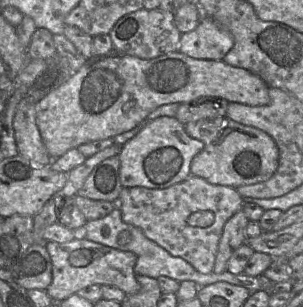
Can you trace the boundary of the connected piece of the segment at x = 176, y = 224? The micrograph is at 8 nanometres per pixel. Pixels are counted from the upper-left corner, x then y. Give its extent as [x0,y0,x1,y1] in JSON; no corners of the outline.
[117,175,244,272]

